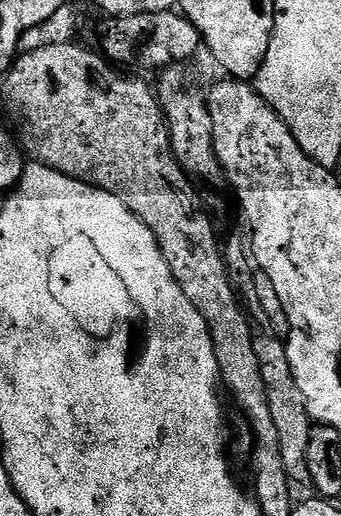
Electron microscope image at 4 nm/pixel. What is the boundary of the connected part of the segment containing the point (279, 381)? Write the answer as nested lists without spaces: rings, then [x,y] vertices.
[[[254,337],[253,348],[259,360],[259,373],[263,376],[263,388],[267,388],[267,404],[271,404],[271,416],[275,428],[279,431],[279,448],[283,451],[283,468],[287,468],[290,483],[303,484],[309,482],[307,468],[307,444],[309,433],[314,428],[314,421],[307,412],[307,404],[303,400],[303,392],[299,392],[299,384],[295,384],[295,376],[291,372],[291,364],[287,360],[284,345],[273,338]]]

